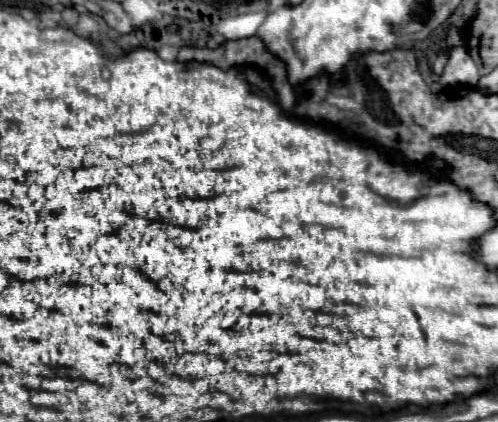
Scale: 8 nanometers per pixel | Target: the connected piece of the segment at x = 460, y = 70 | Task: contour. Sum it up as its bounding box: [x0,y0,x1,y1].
[440,47,480,87]

